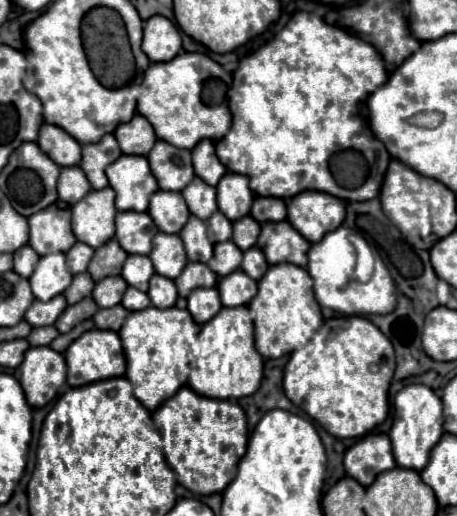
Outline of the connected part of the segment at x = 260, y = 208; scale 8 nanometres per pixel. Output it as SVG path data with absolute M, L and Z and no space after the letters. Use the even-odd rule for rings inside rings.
M256 197L250 215L258 223L268 223L268 221L280 221L286 219L286 205L282 199L272 199L272 197Z

